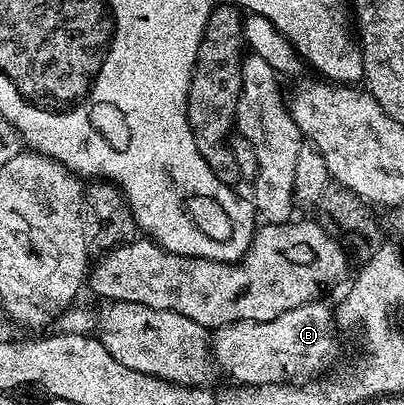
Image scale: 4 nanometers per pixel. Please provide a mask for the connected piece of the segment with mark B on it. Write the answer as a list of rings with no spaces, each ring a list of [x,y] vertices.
[[[322,300],[300,304],[276,320],[233,322],[212,334],[212,353],[219,371],[238,384],[263,386],[276,382],[301,384],[325,375],[338,358],[336,318]]]

